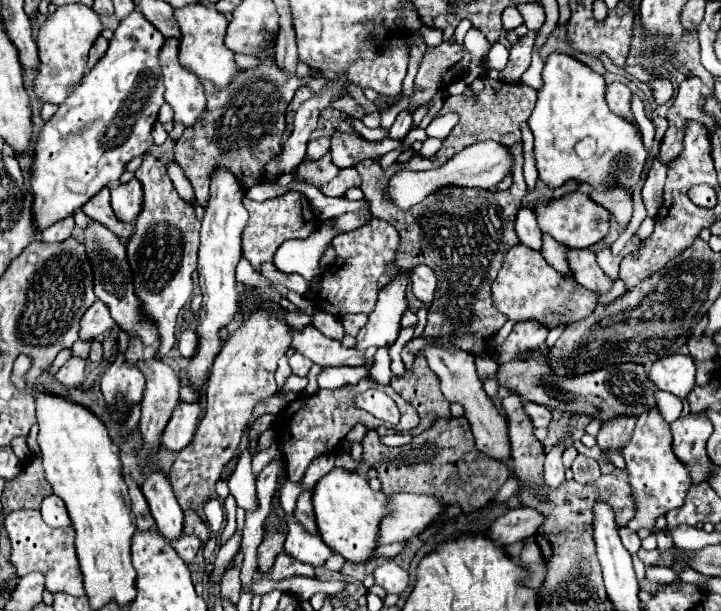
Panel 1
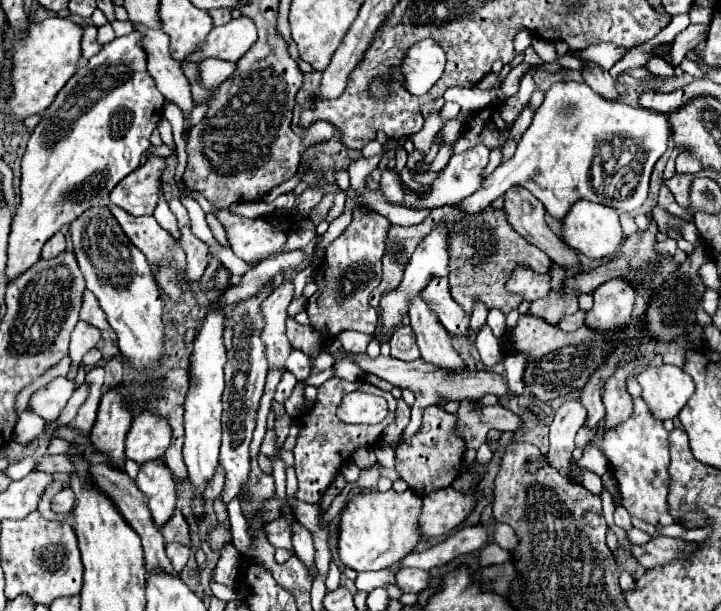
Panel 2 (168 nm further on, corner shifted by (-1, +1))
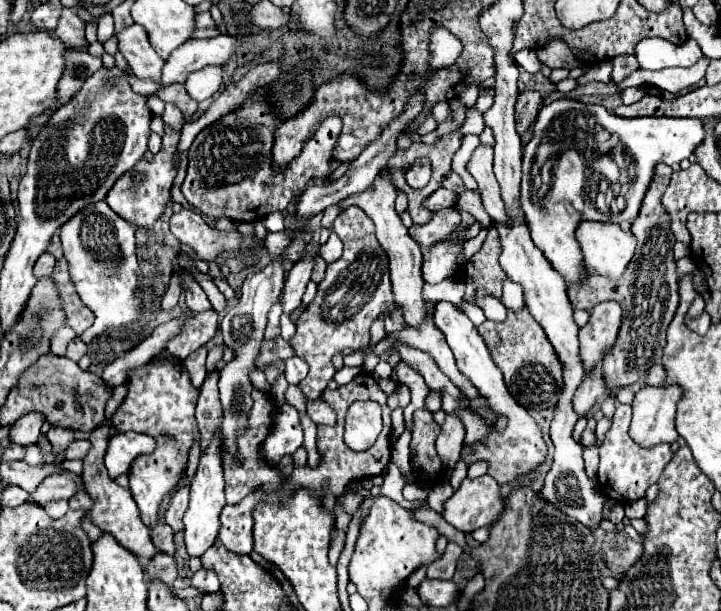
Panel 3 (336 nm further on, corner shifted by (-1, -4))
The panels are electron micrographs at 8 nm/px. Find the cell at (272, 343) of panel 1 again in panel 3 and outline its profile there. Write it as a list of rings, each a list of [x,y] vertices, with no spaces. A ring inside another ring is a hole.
[[[307,252],[307,258],[299,260],[287,274],[287,280],[283,286],[283,298],[281,298],[281,306],[283,306],[285,314],[289,314],[291,310],[301,306],[301,296],[305,292],[307,282],[311,280],[313,256],[315,256],[315,252]]]

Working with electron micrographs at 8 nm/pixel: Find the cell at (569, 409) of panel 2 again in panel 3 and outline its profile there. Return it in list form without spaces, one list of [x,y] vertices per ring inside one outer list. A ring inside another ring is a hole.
[[[597,366],[593,372],[585,374],[583,382],[579,384],[575,396],[573,396],[573,410],[575,414],[581,418],[581,416],[587,416],[589,410],[595,406],[597,398],[601,398],[601,394],[605,392],[605,386],[603,386],[603,376],[601,376],[601,366]]]

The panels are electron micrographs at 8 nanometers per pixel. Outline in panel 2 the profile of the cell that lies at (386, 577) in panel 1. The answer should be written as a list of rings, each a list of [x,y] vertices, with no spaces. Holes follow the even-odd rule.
[[[401,569],[397,573],[397,587],[405,593],[421,593],[429,587],[431,575],[423,569]]]

